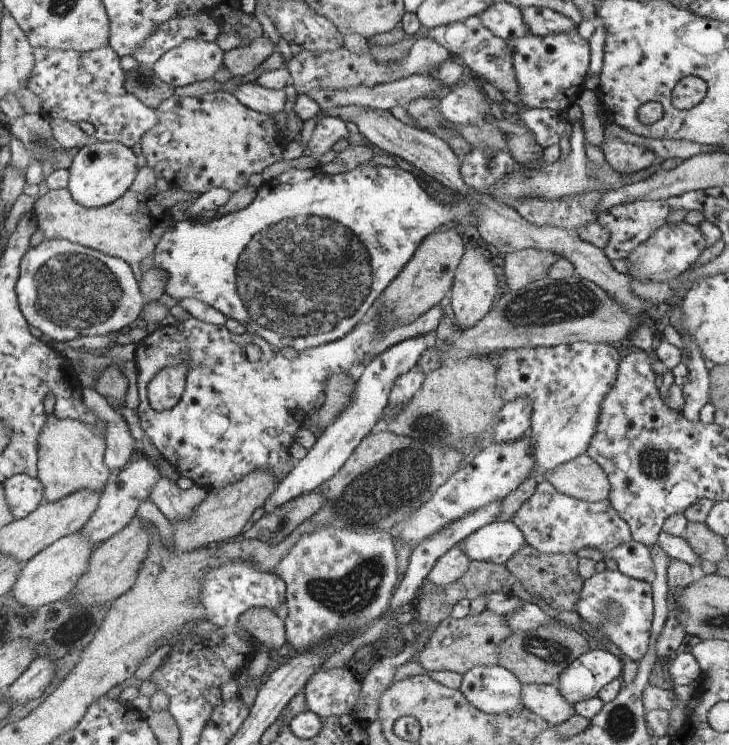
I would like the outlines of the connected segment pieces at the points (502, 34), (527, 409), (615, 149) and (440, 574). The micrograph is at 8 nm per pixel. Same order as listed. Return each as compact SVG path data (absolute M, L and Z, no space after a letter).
M494 2L478 16L480 16L483 26L504 41L508 38L519 38L531 34L528 32L528 26L524 24L522 9L507 2Z
M518 398L507 402L500 410L498 424L494 426L494 444L514 442L524 438L531 428L531 415L530 398Z
M620 140L603 141L600 146L608 166L614 171L624 174L637 173L650 167L656 155L638 145L620 142Z
M461 544L454 546L442 556L429 571L426 581L435 586L447 588L453 586L456 581L469 570L471 561L463 552Z

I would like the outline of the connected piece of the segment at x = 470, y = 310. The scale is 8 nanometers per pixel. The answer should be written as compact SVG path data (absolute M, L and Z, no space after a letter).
M480 247L469 248L467 254L463 255L463 262L459 263L455 286L450 296L450 310L455 315L458 327L467 330L478 324L490 312L496 294L498 294L498 278L494 272L494 264L480 252Z

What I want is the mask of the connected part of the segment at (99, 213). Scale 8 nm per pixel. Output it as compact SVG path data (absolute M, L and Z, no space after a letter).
M68 188L53 190L34 202L37 227L47 240L65 239L100 253L122 258L130 263L136 279L142 279L140 262L155 253L156 246L175 221L170 210L158 204L153 197L130 190L118 201L101 208L87 208L76 203Z

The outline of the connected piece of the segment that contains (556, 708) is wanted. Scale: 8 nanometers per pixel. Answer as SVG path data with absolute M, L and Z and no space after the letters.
M556 684L523 685L522 702L525 709L539 715L552 728L562 725L574 714L573 706L561 696Z

